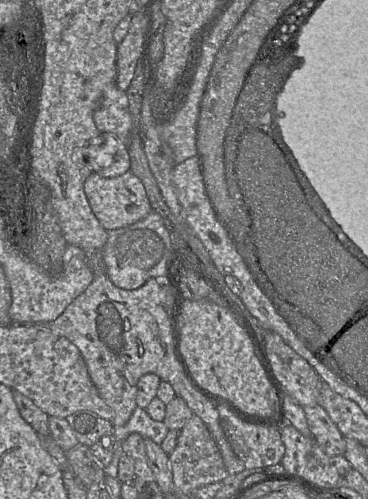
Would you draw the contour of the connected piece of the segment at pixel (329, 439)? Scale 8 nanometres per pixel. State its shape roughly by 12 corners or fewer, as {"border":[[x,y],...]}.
{"border":[[319,404],[304,406],[311,435],[329,456],[346,438]]}

